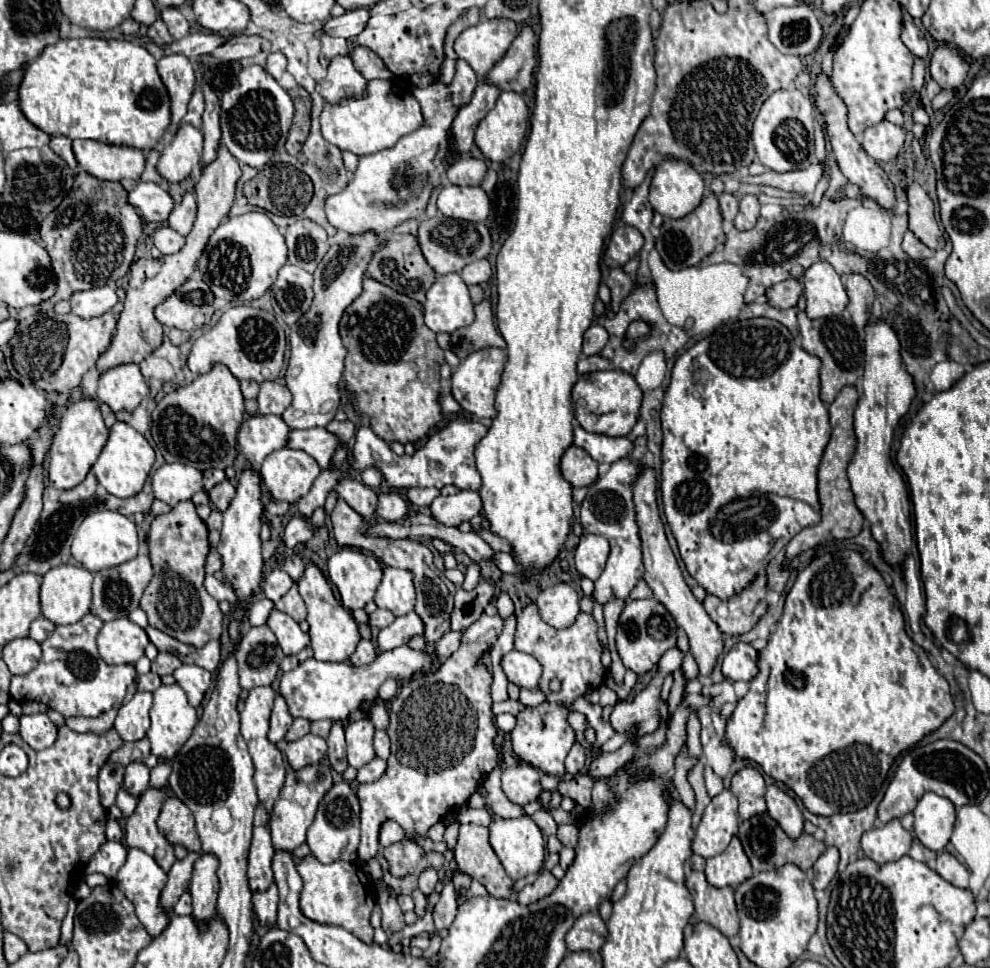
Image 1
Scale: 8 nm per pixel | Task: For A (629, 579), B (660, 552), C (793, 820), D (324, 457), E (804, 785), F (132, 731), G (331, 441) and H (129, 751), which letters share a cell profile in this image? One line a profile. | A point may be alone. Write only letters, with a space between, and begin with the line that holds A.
A
B
C
D G
E
F
H

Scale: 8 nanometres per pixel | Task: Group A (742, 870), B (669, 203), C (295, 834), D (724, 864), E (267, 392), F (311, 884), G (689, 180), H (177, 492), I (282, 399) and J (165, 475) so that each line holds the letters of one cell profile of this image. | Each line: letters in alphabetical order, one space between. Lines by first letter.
A D
B G
C
E I
F
H J

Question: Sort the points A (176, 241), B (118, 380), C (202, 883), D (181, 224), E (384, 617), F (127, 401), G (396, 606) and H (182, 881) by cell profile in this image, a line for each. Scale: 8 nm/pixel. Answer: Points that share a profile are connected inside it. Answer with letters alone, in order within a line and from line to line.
A
B F
C
D
E
G
H

